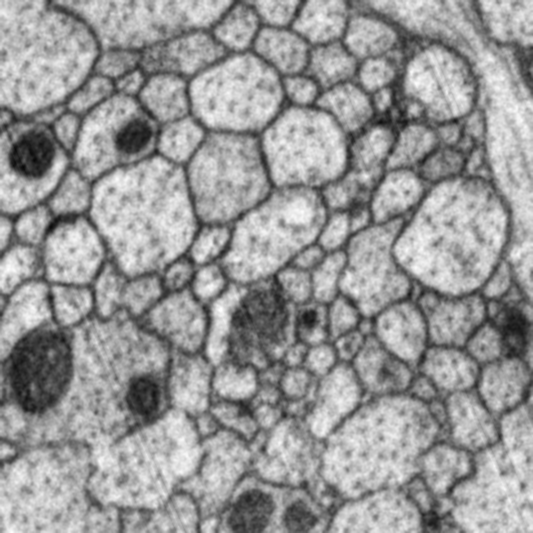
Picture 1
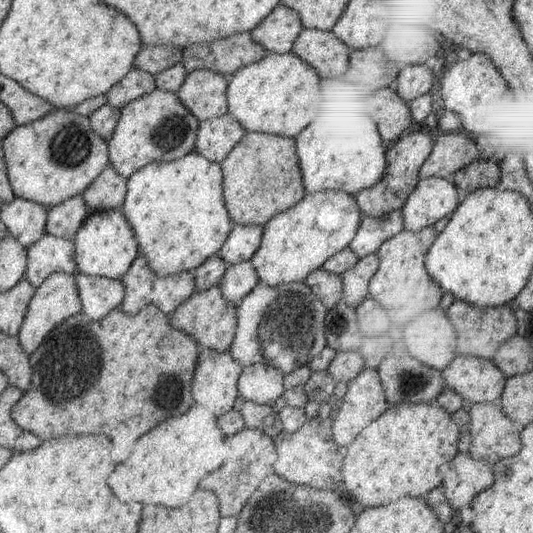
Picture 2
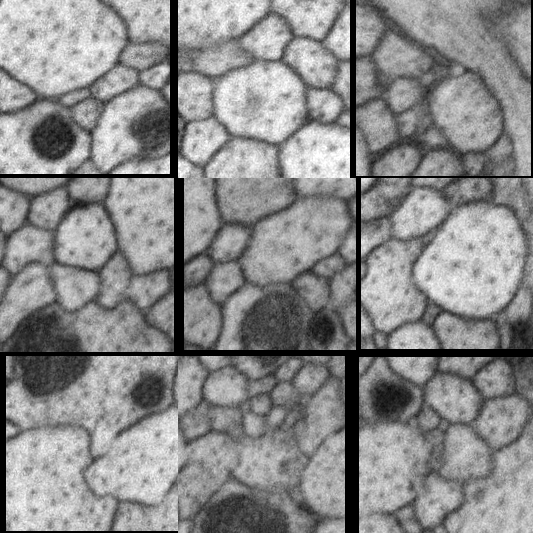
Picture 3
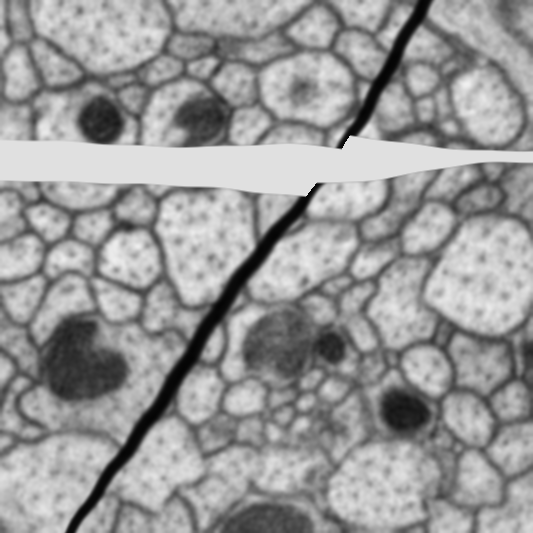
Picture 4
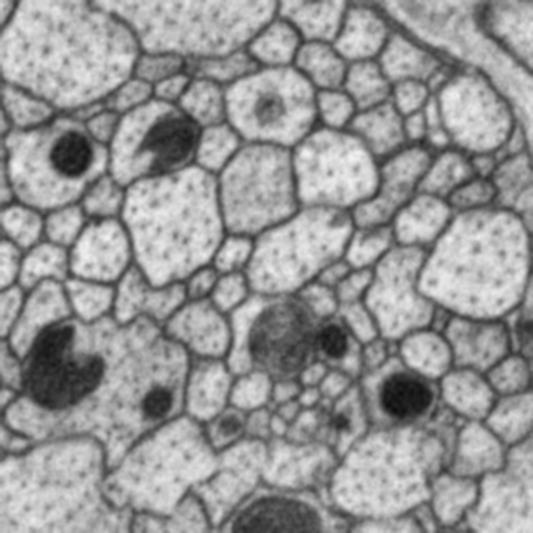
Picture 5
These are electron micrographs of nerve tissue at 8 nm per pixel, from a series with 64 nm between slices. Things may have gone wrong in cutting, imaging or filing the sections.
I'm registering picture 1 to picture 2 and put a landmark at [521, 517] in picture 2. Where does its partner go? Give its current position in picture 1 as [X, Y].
[500, 504]

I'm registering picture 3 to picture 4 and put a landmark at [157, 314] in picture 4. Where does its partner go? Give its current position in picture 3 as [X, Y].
[110, 289]

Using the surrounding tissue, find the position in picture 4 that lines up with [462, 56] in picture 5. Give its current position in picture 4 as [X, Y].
[476, 46]

